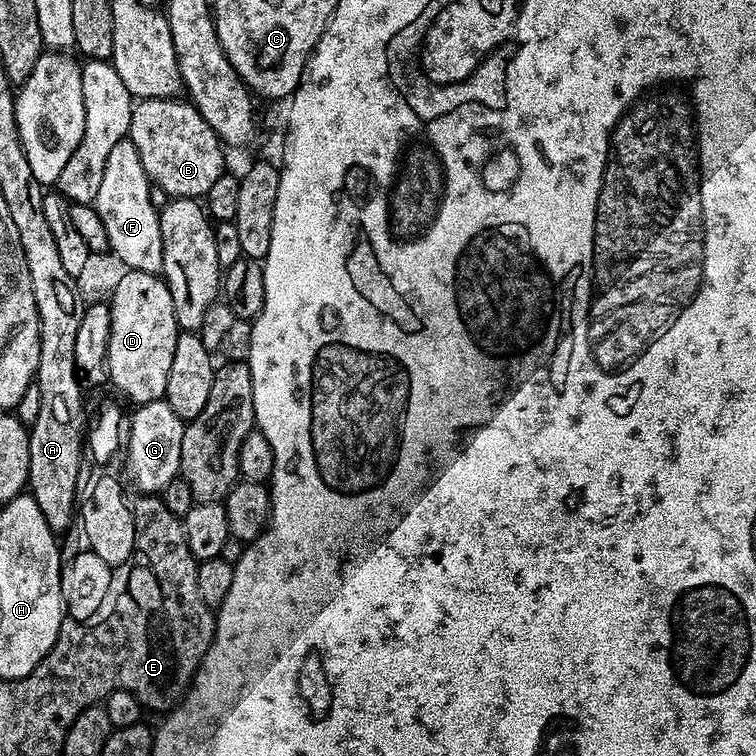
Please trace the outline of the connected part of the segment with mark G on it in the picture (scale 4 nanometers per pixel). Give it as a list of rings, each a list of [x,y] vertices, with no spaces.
[[[165,399],[146,402],[131,413],[130,450],[128,466],[132,468],[132,484],[145,494],[159,493],[171,480],[180,476],[179,458],[181,457],[182,436],[185,421],[170,410]]]

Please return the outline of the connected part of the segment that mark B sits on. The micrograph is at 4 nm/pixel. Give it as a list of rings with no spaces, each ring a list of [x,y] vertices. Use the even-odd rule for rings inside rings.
[[[137,99],[132,105],[127,139],[134,142],[149,181],[160,185],[169,198],[207,197],[210,186],[225,175],[225,149],[214,130],[210,130],[206,118],[187,99]]]

